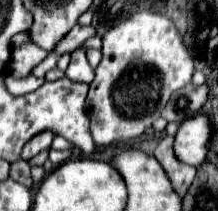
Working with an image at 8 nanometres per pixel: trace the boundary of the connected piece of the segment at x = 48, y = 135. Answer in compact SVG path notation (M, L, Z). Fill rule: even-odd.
M41 131L41 133L37 133L35 137L31 137L31 139L25 143L23 153L21 153L21 159L27 161L27 159L35 157L37 153L49 149L49 147L51 147L51 141L53 141L55 137L57 137L57 133L53 133L53 131Z

